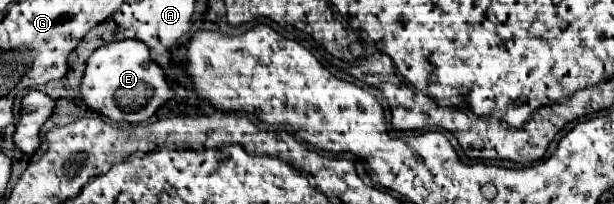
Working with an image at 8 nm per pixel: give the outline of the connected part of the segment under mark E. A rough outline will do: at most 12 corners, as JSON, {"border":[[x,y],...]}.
{"border":[[143,42],[91,54],[81,96],[139,124],[173,98]]}

